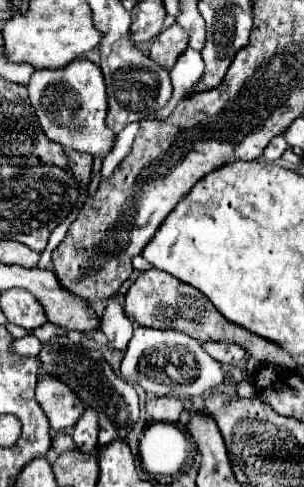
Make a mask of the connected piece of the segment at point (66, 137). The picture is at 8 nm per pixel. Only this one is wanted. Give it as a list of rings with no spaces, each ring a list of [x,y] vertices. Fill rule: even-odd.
[[[76,58],[74,62],[68,62],[62,70],[36,70],[28,82],[28,94],[40,126],[50,140],[70,150],[88,152],[102,158],[112,150],[114,134],[104,122],[108,110],[106,86],[102,72],[94,62]]]

